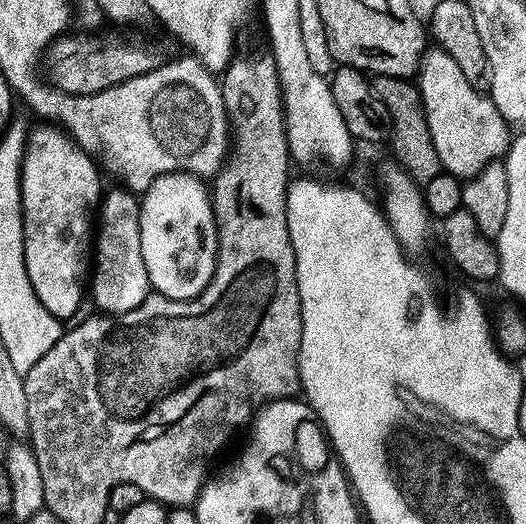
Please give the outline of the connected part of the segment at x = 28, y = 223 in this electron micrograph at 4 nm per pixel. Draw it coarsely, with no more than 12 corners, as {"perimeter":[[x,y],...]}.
{"perimeter":[[39,124],[21,167],[25,272],[56,320],[85,302],[100,167]]}

